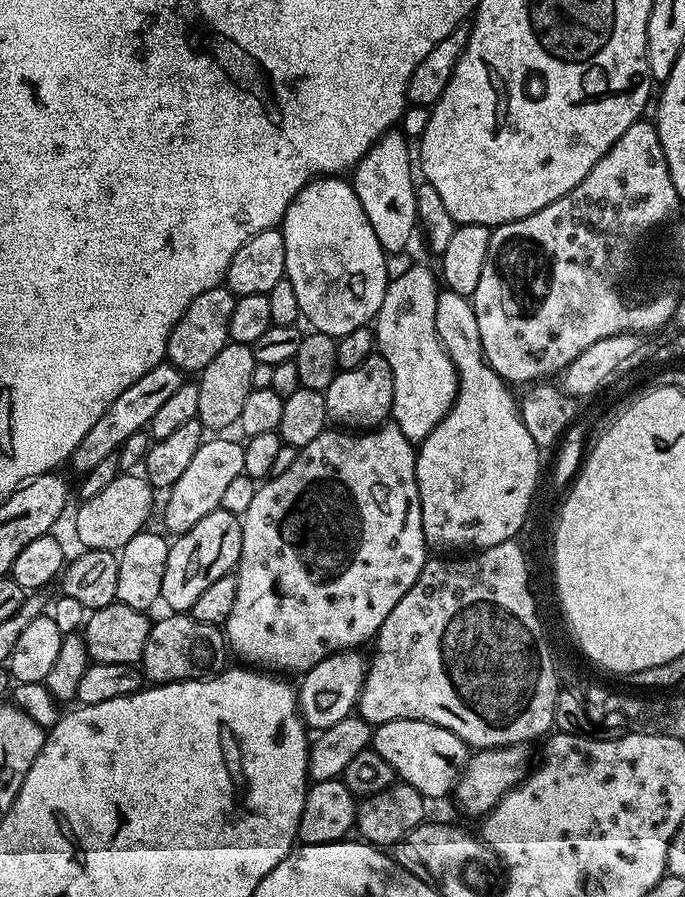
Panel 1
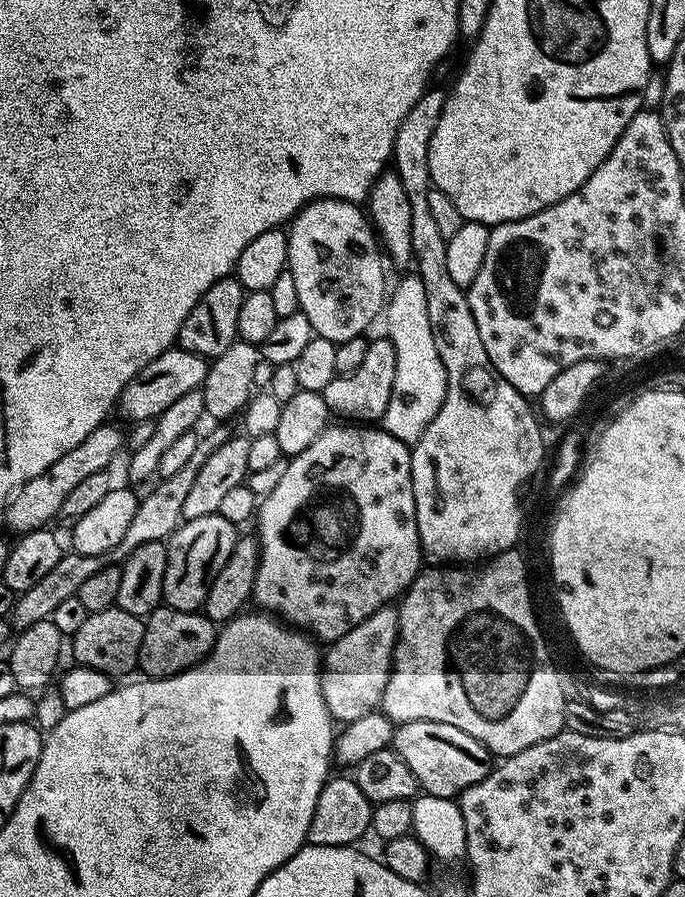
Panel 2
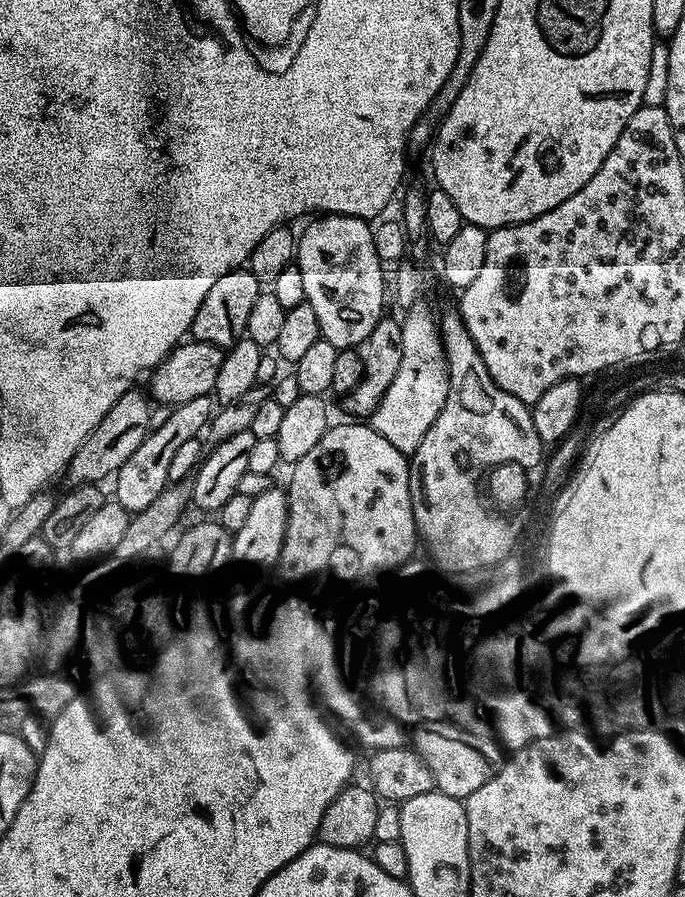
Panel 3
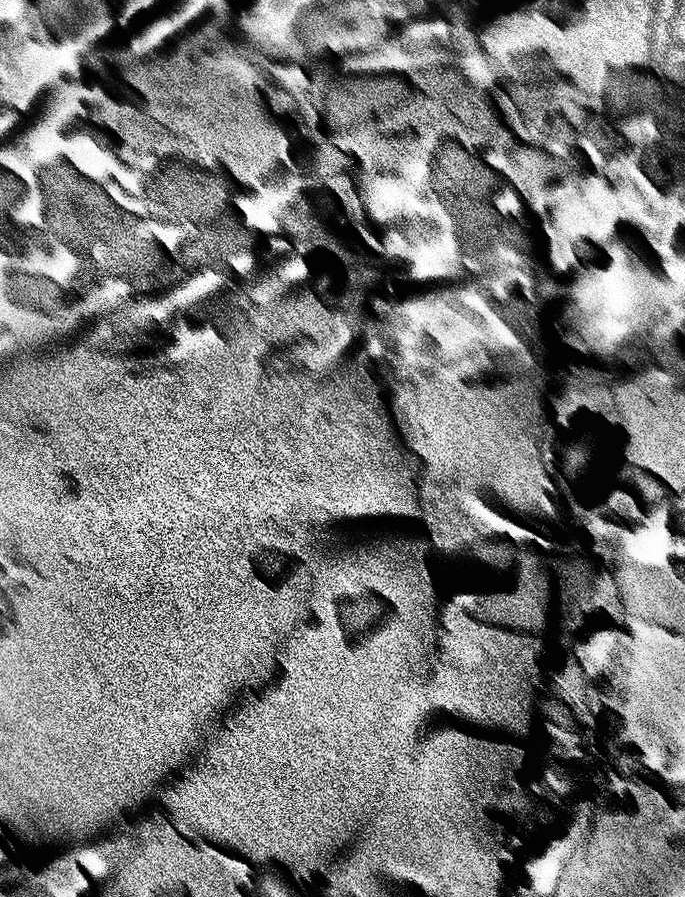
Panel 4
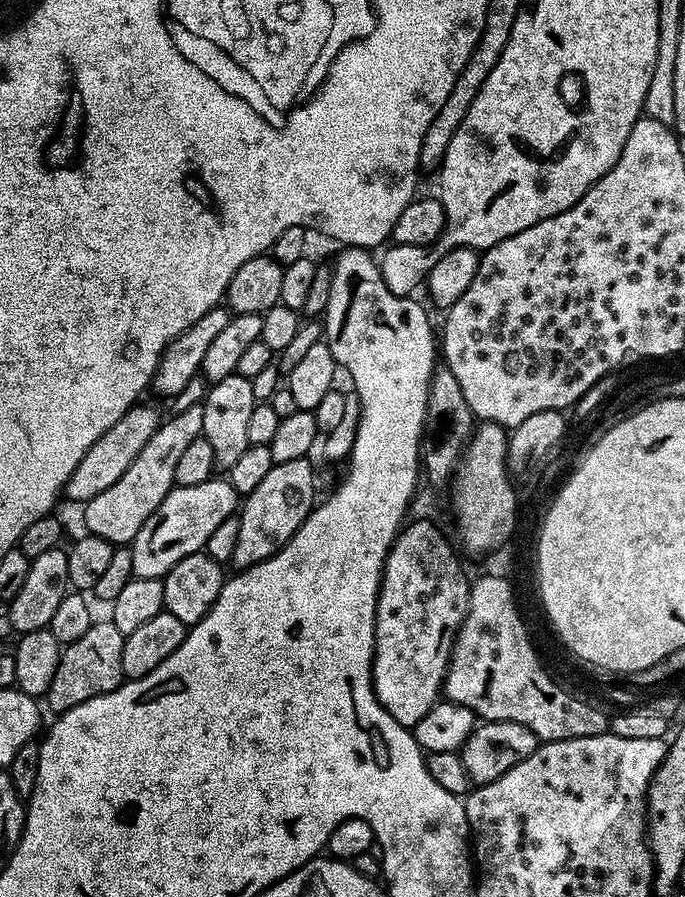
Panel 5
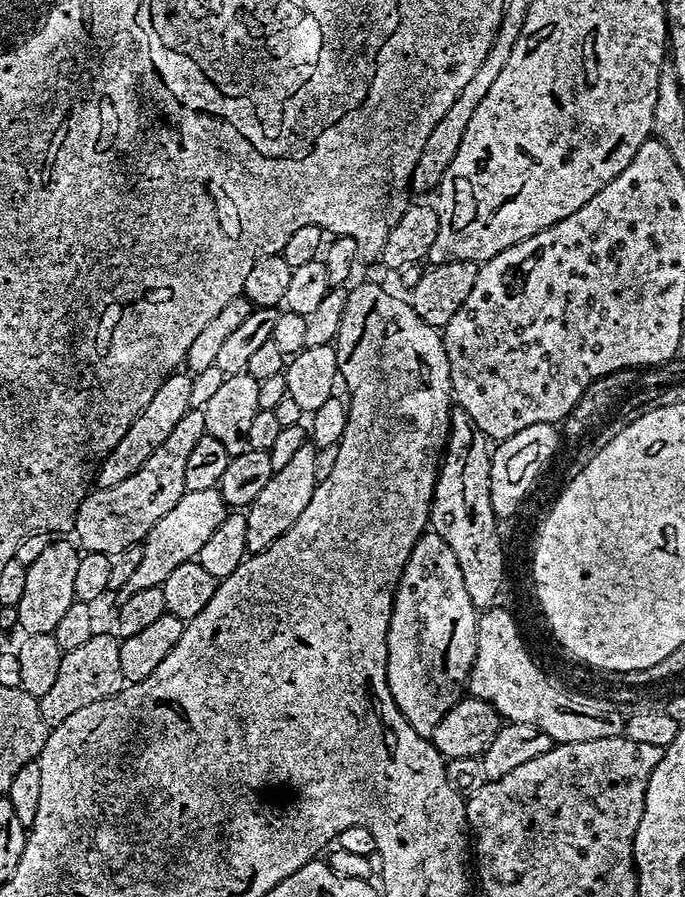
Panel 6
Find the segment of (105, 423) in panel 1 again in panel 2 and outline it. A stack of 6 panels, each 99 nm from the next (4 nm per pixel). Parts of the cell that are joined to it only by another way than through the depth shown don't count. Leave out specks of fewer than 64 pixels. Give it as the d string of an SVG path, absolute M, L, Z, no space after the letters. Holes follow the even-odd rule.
M173 346L166 349L124 387L118 401L118 412L121 412L128 422L156 420L182 395L189 394L196 389L203 389L208 366L209 361L205 357L187 352L184 348Z

